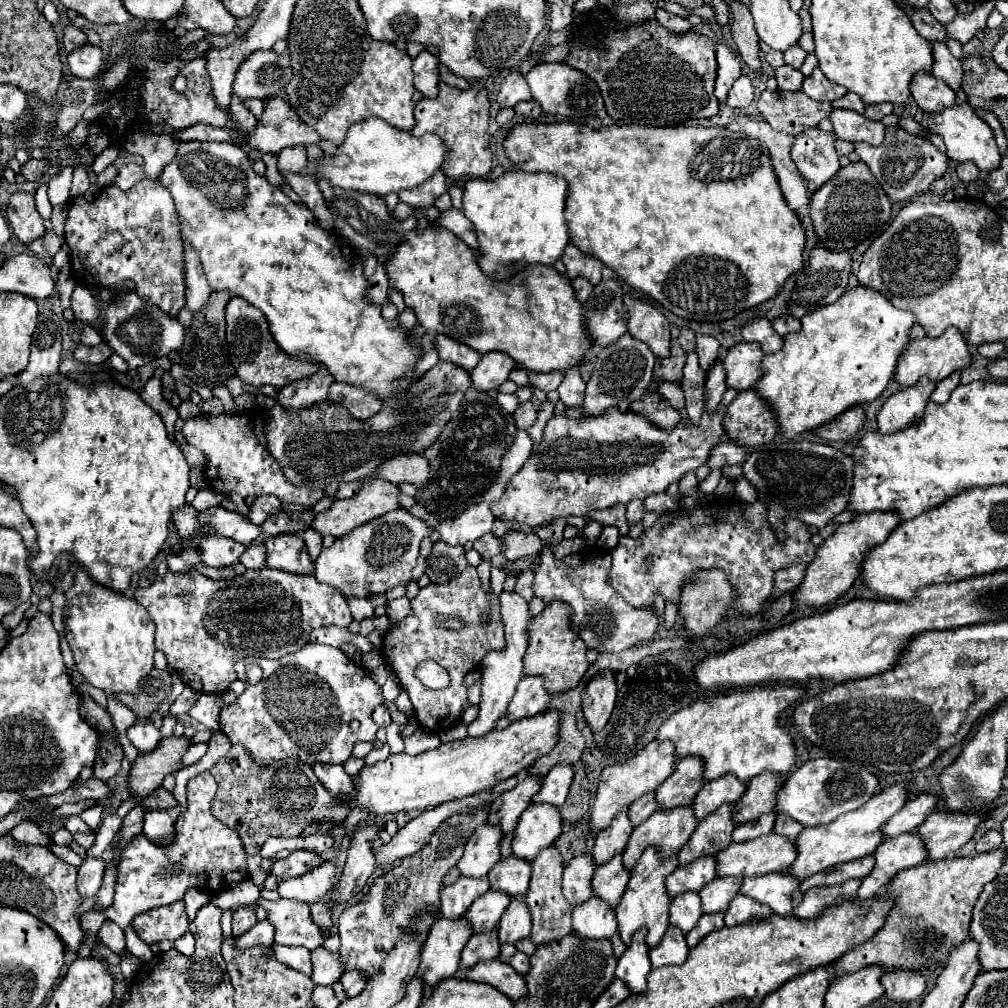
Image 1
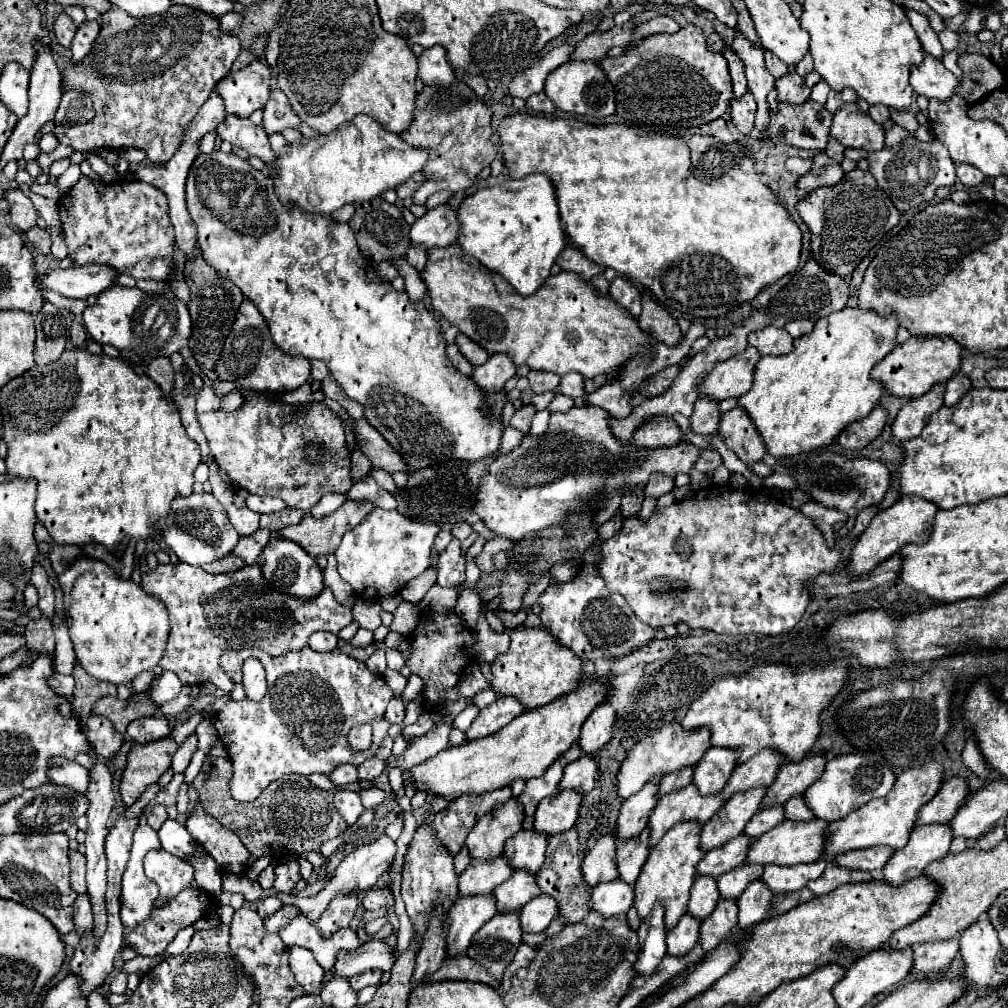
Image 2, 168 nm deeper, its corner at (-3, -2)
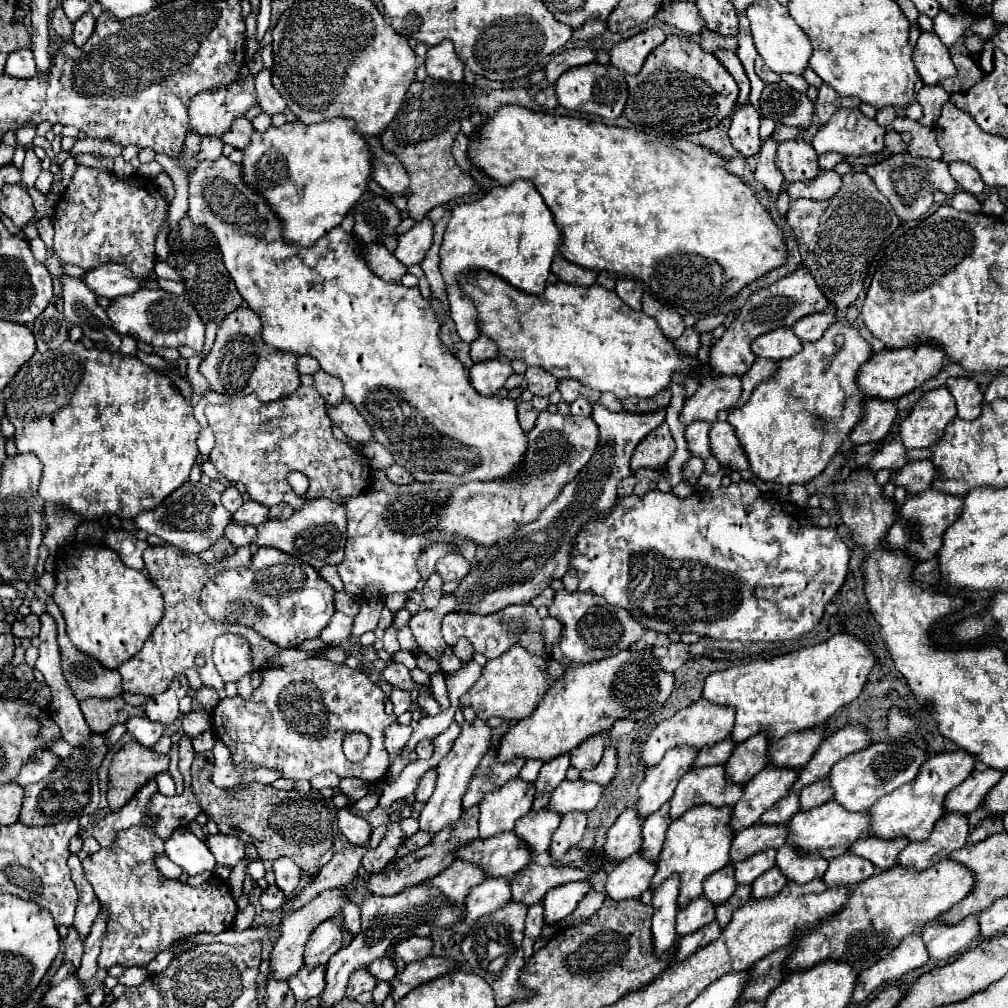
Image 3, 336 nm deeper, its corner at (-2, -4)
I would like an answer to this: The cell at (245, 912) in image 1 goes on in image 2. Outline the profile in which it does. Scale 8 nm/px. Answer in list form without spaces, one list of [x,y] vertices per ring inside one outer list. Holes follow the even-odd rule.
[[[264,895],[264,897],[256,903],[256,907],[258,907],[260,917],[266,919],[268,915],[272,915],[274,911],[278,911],[278,909],[282,907],[282,901],[280,901],[276,895]]]

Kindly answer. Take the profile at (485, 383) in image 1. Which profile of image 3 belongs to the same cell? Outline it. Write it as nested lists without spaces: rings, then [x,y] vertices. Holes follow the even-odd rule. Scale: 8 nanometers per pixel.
[[[489,359],[475,363],[469,369],[471,385],[481,395],[495,395],[499,389],[503,389],[505,381],[513,375],[513,367],[505,359]]]

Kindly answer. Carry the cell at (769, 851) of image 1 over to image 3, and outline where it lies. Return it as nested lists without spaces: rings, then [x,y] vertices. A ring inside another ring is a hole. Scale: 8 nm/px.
[[[827,801],[811,811],[799,811],[787,825],[787,843],[793,845],[801,855],[819,855],[823,859],[839,857],[859,839],[869,835],[867,813],[847,813],[835,801]]]

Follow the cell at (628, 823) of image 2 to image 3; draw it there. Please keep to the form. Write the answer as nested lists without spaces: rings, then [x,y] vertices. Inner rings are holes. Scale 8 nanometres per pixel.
[[[671,749],[655,769],[645,771],[645,779],[639,785],[639,801],[635,805],[641,819],[649,817],[671,799],[675,785],[689,771],[693,759],[695,753],[691,753],[691,749]]]

